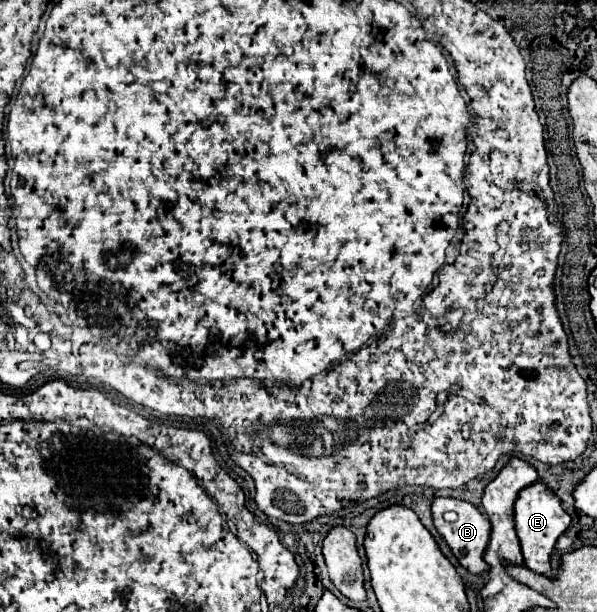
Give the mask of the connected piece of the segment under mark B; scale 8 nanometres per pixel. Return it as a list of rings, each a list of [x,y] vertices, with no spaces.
[[[435,497],[431,509],[433,509],[433,523],[435,523],[439,535],[447,541],[447,545],[451,547],[451,551],[459,559],[459,563],[475,575],[487,571],[489,565],[483,561],[483,553],[485,553],[485,547],[489,543],[491,525],[481,515],[481,511],[475,505],[467,503],[467,501],[451,499],[451,497]]]

